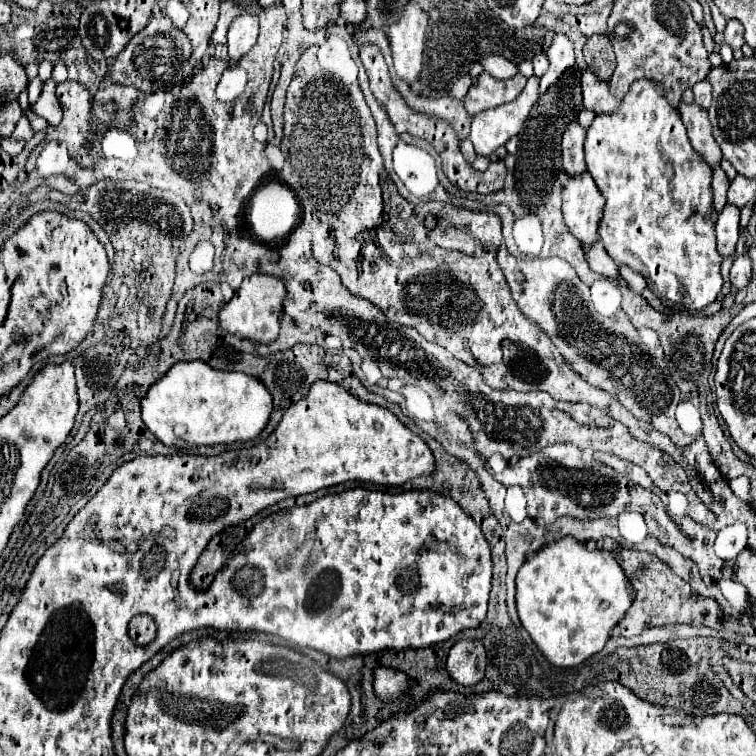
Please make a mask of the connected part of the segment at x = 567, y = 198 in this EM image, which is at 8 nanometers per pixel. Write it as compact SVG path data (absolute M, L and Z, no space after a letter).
M590 172L568 176L562 188L562 212L570 232L588 246L598 240L598 214L602 214L602 194Z

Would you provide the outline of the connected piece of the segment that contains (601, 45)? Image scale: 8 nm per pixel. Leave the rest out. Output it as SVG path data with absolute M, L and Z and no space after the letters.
M594 34L588 38L584 46L584 58L598 78L610 80L610 74L614 72L614 50L606 34Z

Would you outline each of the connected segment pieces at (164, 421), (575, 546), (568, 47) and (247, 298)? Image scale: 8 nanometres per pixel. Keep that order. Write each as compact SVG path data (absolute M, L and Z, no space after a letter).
M178 360L142 398L142 420L170 448L246 442L256 438L272 412L272 396L260 380L242 372L214 370L204 360Z
M574 536L544 546L528 558L516 578L516 608L522 626L558 668L582 664L600 652L614 626L632 606L634 586L616 558L600 548L590 550Z
M556 32L546 56L550 60L550 68L540 78L540 92L546 92L562 76L564 70L574 66L574 44L572 44L572 40L566 34Z
M252 274L242 280L242 286L234 292L234 296L224 302L218 310L218 320L222 324L222 330L232 332L240 338L254 340L258 344L268 344L270 340L276 340L280 330L280 314L282 314L282 302L286 298L284 282L270 274Z

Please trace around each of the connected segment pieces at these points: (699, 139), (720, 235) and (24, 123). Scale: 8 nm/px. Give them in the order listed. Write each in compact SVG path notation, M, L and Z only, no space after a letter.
M680 100L680 114L682 114L684 126L688 128L688 138L694 146L694 150L698 150L702 156L706 156L706 162L710 162L712 168L718 166L718 162L722 160L722 154L718 150L718 144L712 138L708 110L698 106L696 102L686 104L684 100Z
M726 204L724 210L718 214L716 238L718 238L718 252L722 258L726 256L734 258L738 242L738 220L740 220L740 210L732 204Z
M22 118L18 124L16 124L16 130L12 132L12 138L16 138L16 140L30 140L34 136L34 130L32 130L32 126L30 126L30 120L28 118Z

